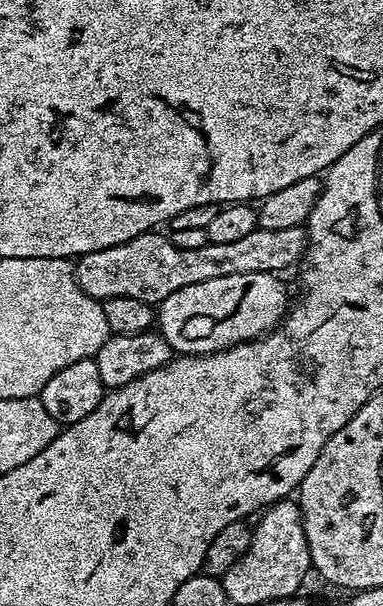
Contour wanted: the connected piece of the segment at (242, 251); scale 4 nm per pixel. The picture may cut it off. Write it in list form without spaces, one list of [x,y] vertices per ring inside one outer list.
[[[302,226],[276,231],[257,229],[233,244],[207,242],[204,248],[176,248],[162,232],[141,234],[124,244],[88,252],[77,259],[74,274],[80,288],[88,296],[105,300],[112,296],[132,296],[151,304],[164,301],[172,292],[200,280],[216,280],[216,276],[236,276],[240,272],[283,272],[293,262],[301,263],[306,252],[306,231]]]

